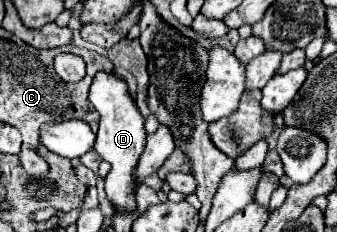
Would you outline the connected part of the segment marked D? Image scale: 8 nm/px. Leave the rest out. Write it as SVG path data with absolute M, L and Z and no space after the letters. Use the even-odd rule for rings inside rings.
M98 73L92 81L90 103L94 109L100 113L100 129L96 135L96 145L92 147L104 161L112 165L110 173L104 177L104 191L108 201L114 207L116 215L132 213L136 211L136 189L138 189L138 179L136 179L136 165L140 155L144 153L146 145L146 131L144 131L144 117L140 109L136 107L136 101L130 97L126 83L116 77L114 73Z

